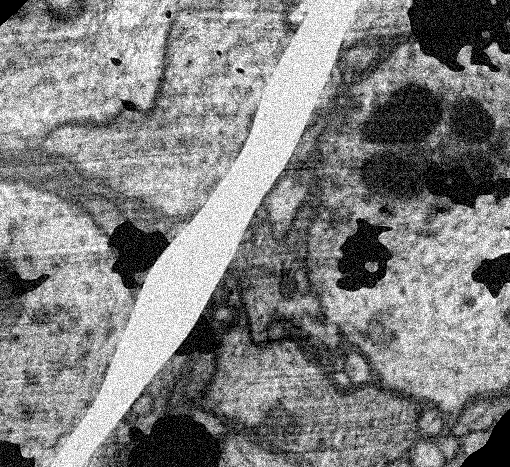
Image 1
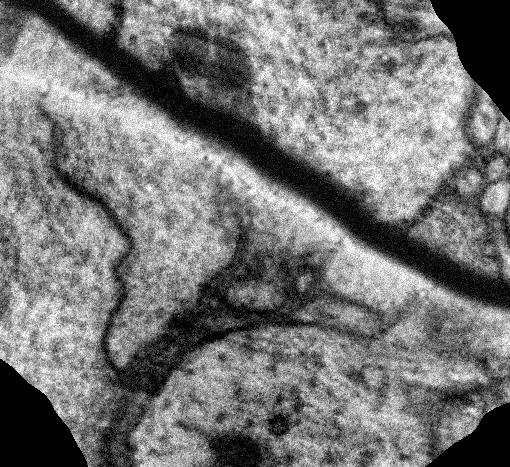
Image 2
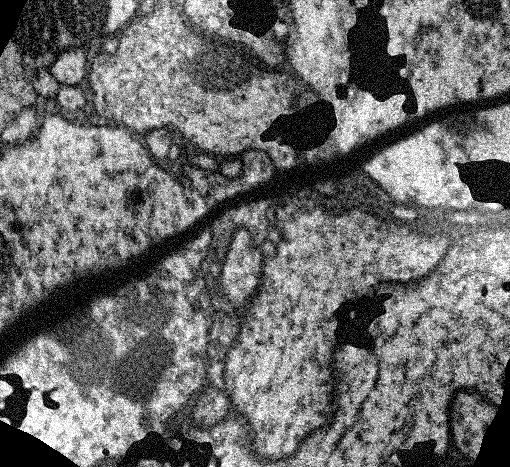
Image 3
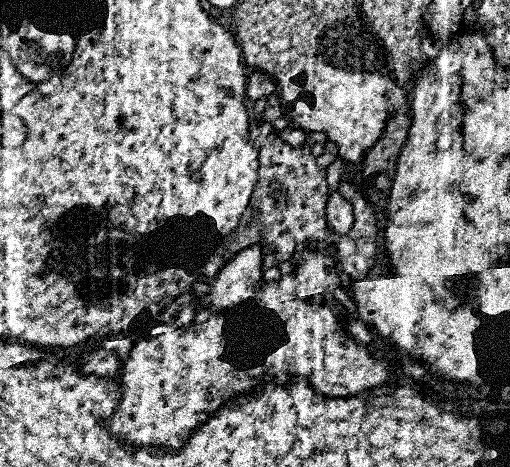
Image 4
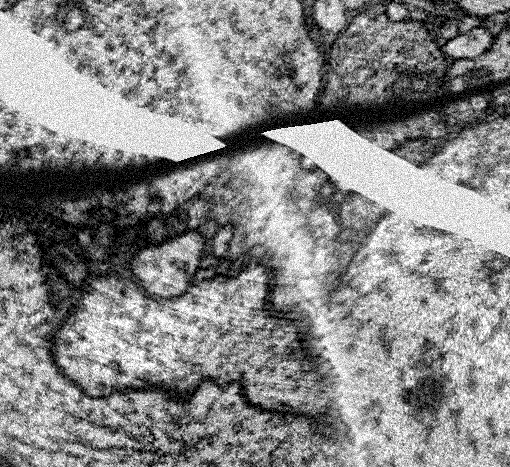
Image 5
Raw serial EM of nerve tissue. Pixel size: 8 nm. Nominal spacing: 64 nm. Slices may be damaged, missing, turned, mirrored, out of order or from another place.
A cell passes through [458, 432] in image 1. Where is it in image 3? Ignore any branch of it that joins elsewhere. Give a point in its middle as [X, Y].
[23, 125]

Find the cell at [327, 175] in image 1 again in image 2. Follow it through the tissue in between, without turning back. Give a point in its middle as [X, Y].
[230, 85]

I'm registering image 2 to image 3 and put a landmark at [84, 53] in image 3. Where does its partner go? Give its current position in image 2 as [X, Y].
[500, 222]

